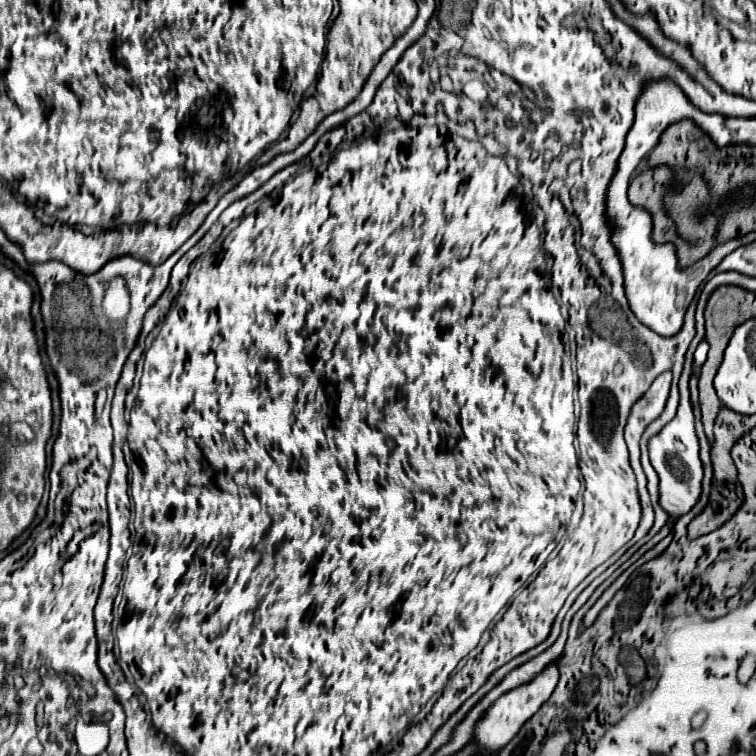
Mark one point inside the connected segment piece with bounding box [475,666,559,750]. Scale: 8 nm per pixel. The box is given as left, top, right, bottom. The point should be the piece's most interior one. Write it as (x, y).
(501, 724)

